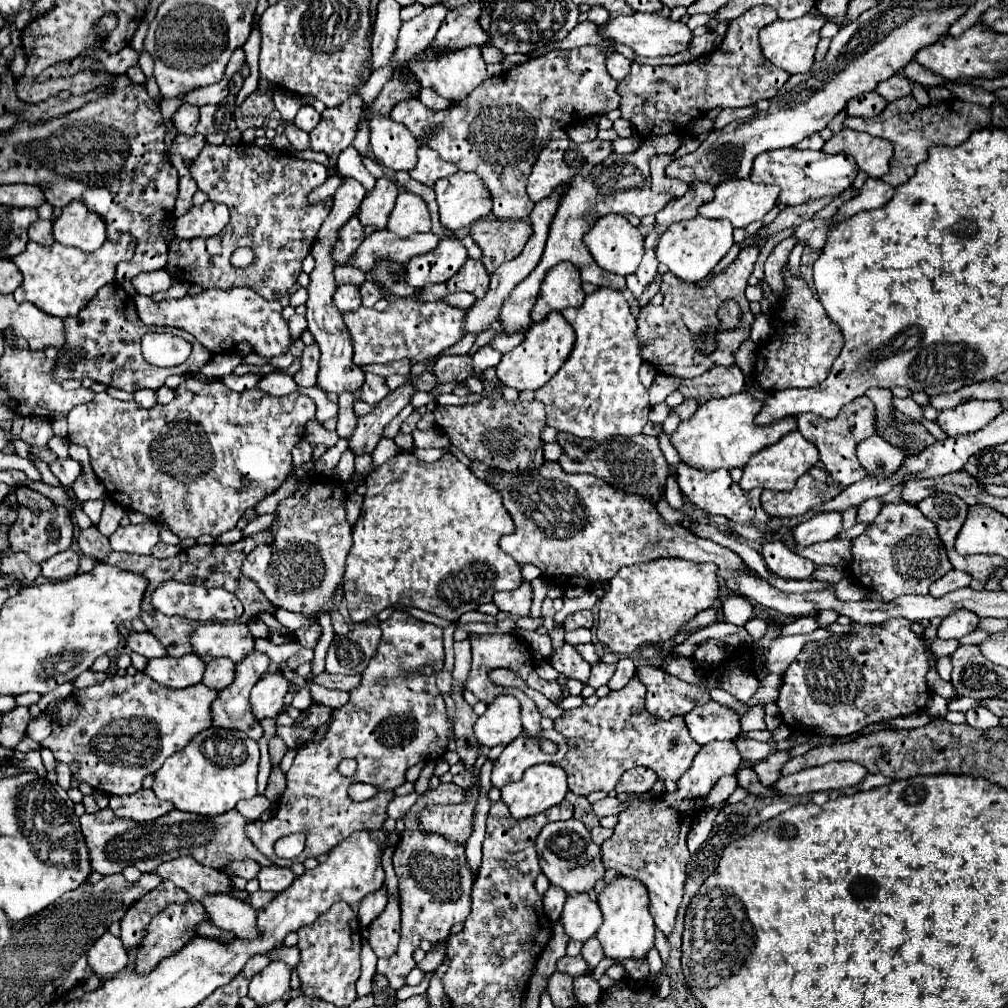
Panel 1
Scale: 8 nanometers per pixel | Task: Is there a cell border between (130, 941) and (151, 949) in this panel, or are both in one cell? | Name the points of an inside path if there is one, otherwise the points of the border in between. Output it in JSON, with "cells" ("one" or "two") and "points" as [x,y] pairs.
{"cells":"two","points":[[139,947],[144,942],[149,923],[151,923],[155,915],[163,911],[167,905],[187,903],[190,900]]}

